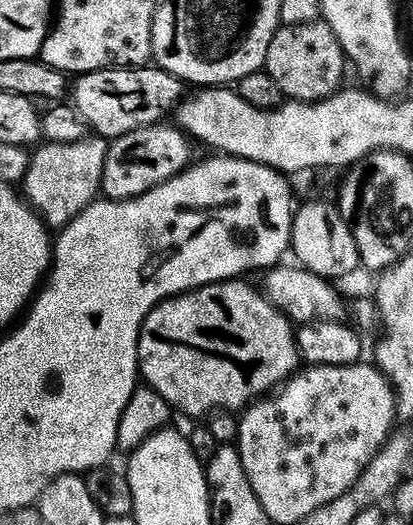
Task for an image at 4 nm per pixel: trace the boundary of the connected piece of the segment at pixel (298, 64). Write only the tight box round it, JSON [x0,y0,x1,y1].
[263,18,347,100]

